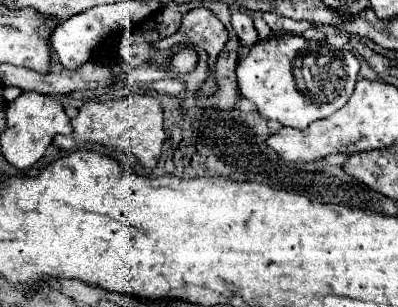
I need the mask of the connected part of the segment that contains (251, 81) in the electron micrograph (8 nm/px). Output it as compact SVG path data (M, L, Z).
M284 33L254 43L248 55L238 59L236 79L240 93L258 107L262 117L276 119L286 127L306 129L312 121L328 117L348 103L358 69L360 63L352 51Z

